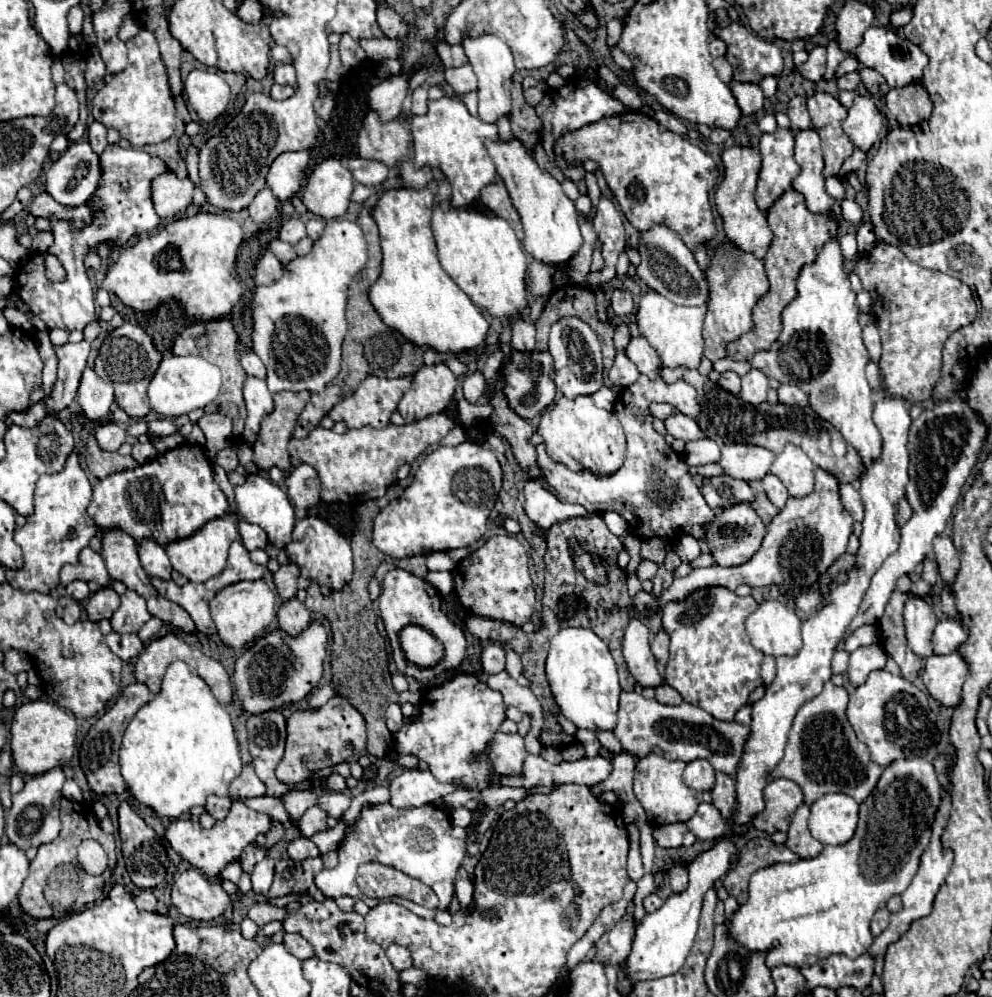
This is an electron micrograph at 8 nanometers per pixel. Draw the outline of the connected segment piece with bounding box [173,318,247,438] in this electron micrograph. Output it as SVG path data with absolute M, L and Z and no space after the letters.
M217 318L217 320L207 320L207 322L193 322L189 324L175 340L173 344L173 354L177 356L183 356L183 354L197 354L197 356L203 356L207 358L209 362L217 364L223 372L223 386L221 386L221 392L219 396L205 406L207 412L221 412L221 414L229 414L233 418L233 434L239 438L241 432L243 432L243 426L245 426L245 418L247 418L247 410L245 410L245 402L243 402L243 394L241 394L241 388L243 388L243 382L247 378L245 370L241 368L239 364L239 358L237 358L237 334L231 326L231 322L227 318Z

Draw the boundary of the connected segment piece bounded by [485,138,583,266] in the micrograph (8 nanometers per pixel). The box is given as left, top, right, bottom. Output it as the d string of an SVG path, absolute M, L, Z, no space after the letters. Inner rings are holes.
M517 138L485 140L485 148L487 148L489 156L493 158L495 170L503 178L503 182L509 190L511 202L521 216L523 230L525 230L525 240L523 240L525 250L535 260L553 264L553 266L563 266L583 244L573 200L569 200L565 196L561 184L555 180L555 176L551 172L541 170L537 166L533 150L527 148L521 140L517 140Z

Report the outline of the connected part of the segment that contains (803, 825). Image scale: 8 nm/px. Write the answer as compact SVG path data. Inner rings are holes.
M799 806L789 826L789 840L785 842L789 850L793 850L799 858L805 860L815 858L823 850L823 844L809 834L807 818L809 818L809 806Z

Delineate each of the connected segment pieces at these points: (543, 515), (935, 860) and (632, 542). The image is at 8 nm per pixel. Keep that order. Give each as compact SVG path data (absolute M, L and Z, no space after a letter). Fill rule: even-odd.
M527 480L525 482L525 512L531 518L531 522L543 530L547 530L551 524L565 520L571 516L571 512L583 512L589 516L583 506L577 504L565 504L553 496L541 480Z
M935 758L935 762L933 762L933 764L935 764L935 770L937 770L939 782L945 786L947 794L943 796L941 806L939 806L939 810L937 810L937 814L935 814L935 824L933 824L931 842L929 842L927 850L925 850L925 852L923 852L923 856L921 856L919 870L917 870L915 878L911 880L909 888L901 894L901 898L903 898L903 910L901 910L901 912L897 912L897 914L891 914L889 928L887 928L881 936L877 936L877 938L873 940L873 944L871 944L871 948L869 948L869 952L871 952L873 956L883 954L883 952L887 950L887 946L889 946L891 942L895 942L895 940L897 940L897 938L899 938L899 936L909 928L909 922L913 922L913 920L917 920L917 918L923 918L923 916L927 916L927 914L931 912L931 904L933 904L933 900L935 900L935 894L937 894L939 886L945 882L945 876L947 876L949 866L951 866L951 862L953 862L953 854L951 854L951 852L945 852L945 850L943 850L943 846L941 846L941 834L945 832L945 826L947 826L947 822L949 822L949 812L951 812L949 780L947 780L947 774L949 774L949 762L947 762L947 760L943 760L943 758Z
M625 532L625 534L621 536L621 542L623 542L623 546L629 550L629 556L631 556L631 562L629 562L629 566L627 566L627 572L633 572L633 570L639 566L639 562L641 562L641 558L639 558L641 540L639 540L637 536Z

